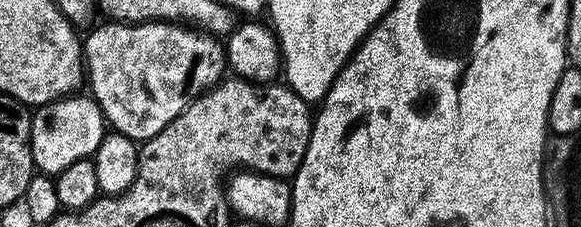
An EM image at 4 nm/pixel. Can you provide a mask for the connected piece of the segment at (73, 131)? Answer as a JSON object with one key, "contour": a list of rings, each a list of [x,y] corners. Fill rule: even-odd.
{"contour":[[[68,96],[48,106],[40,106],[34,111],[32,120],[32,154],[36,171],[40,175],[57,176],[65,168],[73,168],[86,158],[94,159],[101,148],[103,139],[109,133],[103,110],[90,96]]]}

